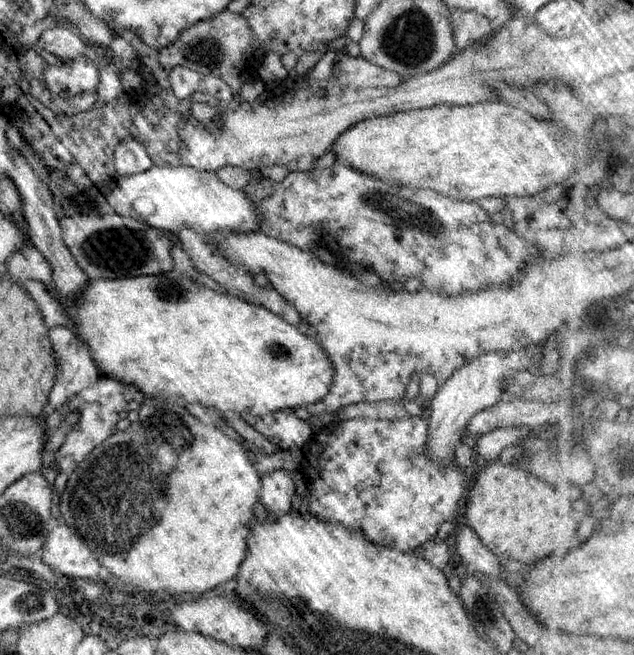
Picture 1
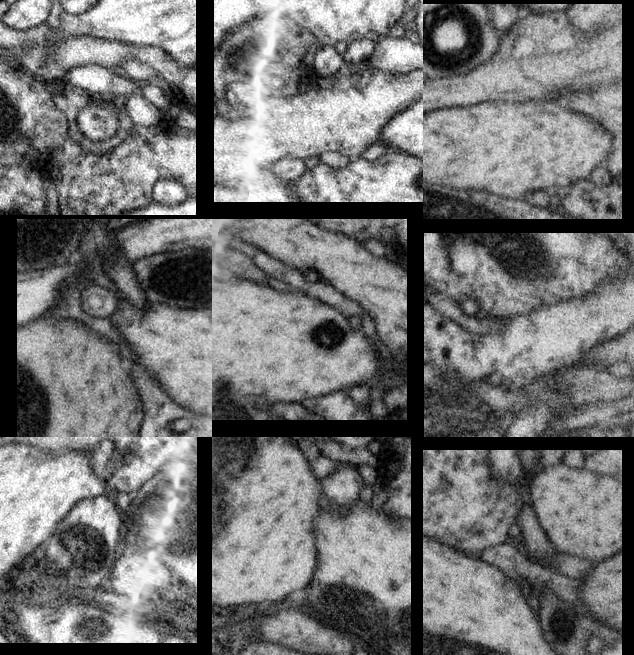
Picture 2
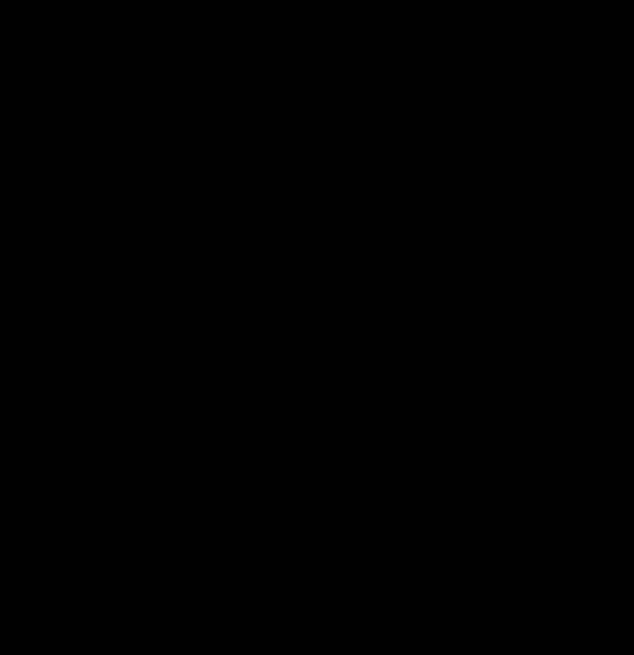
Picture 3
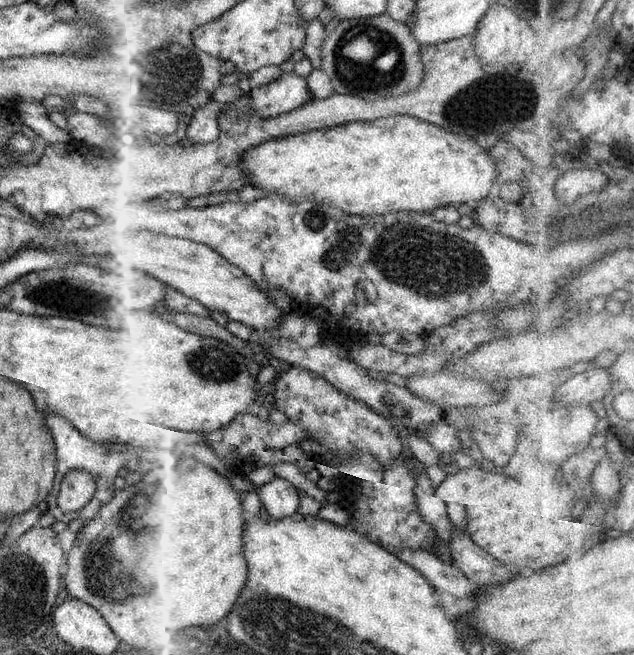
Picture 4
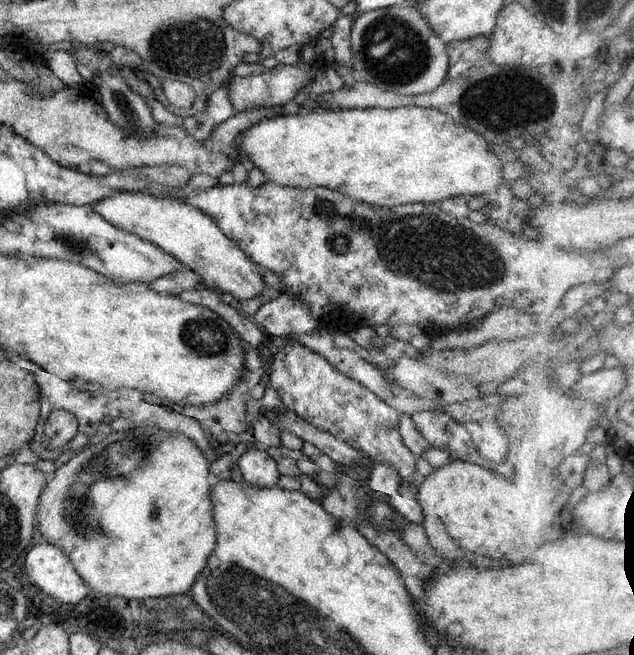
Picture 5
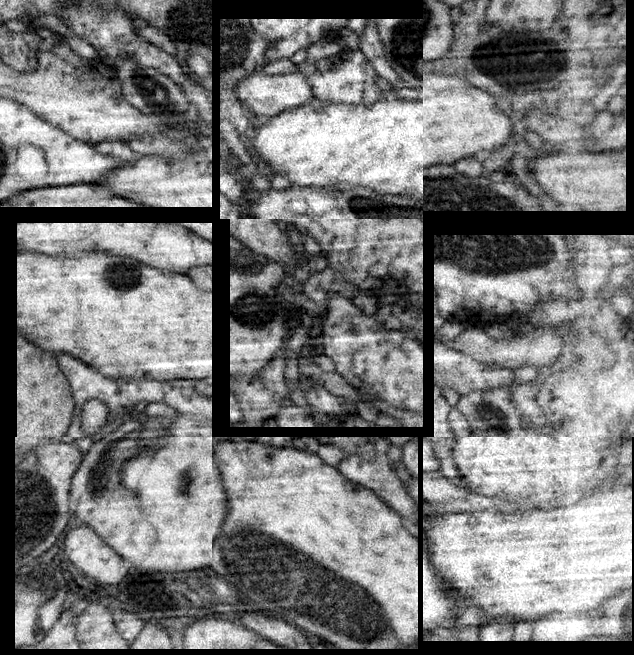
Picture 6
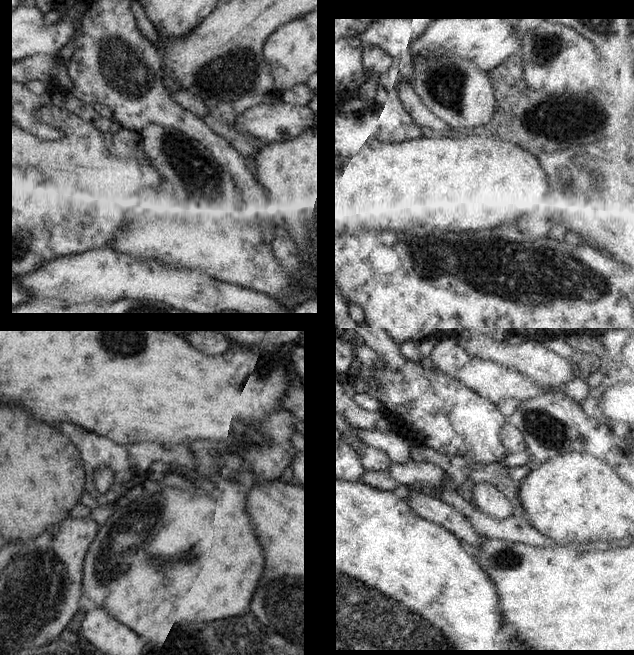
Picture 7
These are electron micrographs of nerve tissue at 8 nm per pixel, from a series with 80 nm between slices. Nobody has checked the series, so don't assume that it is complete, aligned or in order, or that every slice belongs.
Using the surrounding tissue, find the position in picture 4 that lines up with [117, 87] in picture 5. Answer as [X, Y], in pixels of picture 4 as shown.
[99, 139]

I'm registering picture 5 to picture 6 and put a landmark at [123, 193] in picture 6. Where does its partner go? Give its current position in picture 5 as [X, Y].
[97, 216]

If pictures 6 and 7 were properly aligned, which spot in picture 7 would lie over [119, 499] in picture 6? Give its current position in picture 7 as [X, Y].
[135, 573]

